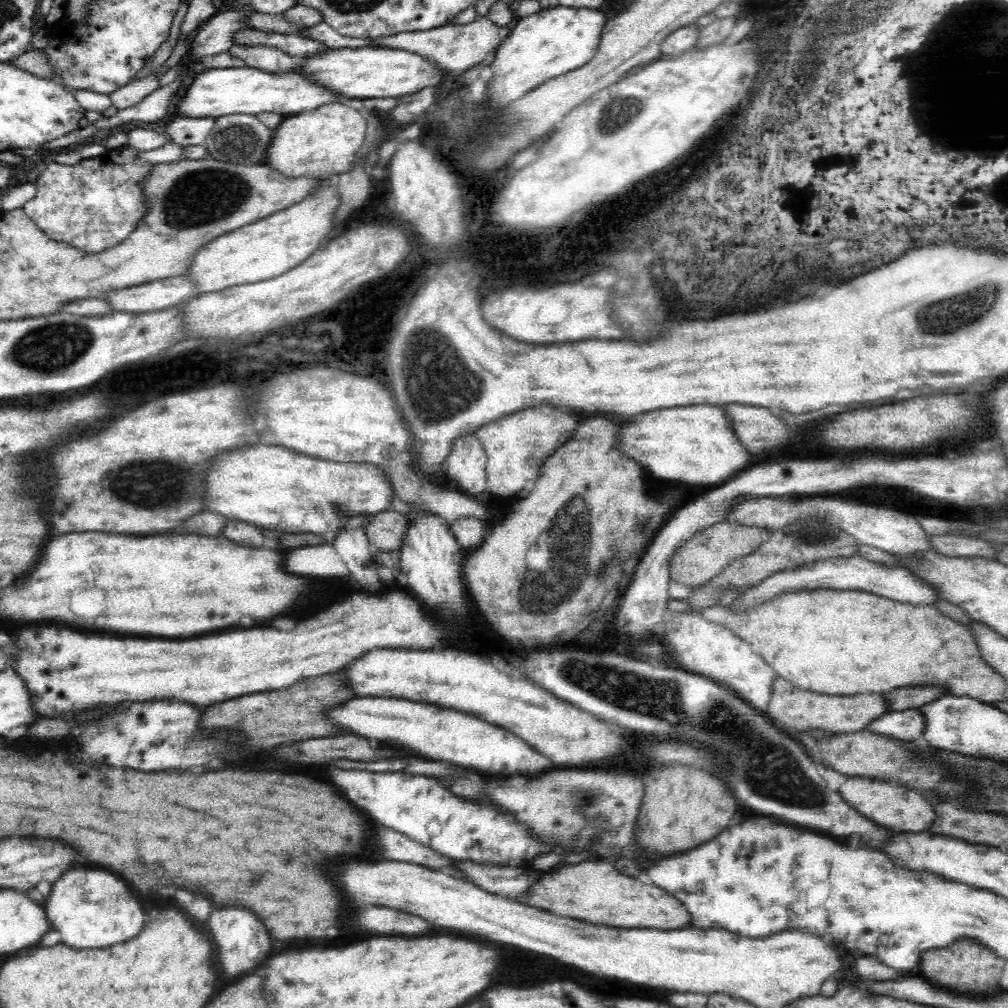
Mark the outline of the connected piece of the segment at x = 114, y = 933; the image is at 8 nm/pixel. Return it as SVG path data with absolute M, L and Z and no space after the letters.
M66 870L53 882L50 898L44 906L51 930L61 936L61 943L78 950L96 950L124 944L142 930L142 908L126 884L100 870Z

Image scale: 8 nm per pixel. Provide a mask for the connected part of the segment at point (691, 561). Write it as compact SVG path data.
M720 520L706 530L698 531L686 545L679 549L670 563L670 580L682 585L697 587L708 582L714 576L720 574L730 563L741 557L748 557L760 548L764 542L765 532L756 529L736 525L730 520Z

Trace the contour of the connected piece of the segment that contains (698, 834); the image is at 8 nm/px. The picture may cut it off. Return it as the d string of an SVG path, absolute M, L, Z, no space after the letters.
M665 765L648 772L644 777L645 794L642 800L638 824L636 824L636 845L646 855L669 855L687 851L712 840L730 826L738 806L730 788L718 778L710 776L708 770L692 765Z

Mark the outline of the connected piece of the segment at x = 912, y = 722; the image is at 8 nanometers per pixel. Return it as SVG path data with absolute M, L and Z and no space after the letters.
M916 710L882 713L878 720L870 722L866 732L874 732L882 738L892 738L898 742L921 742L924 730L923 716Z

